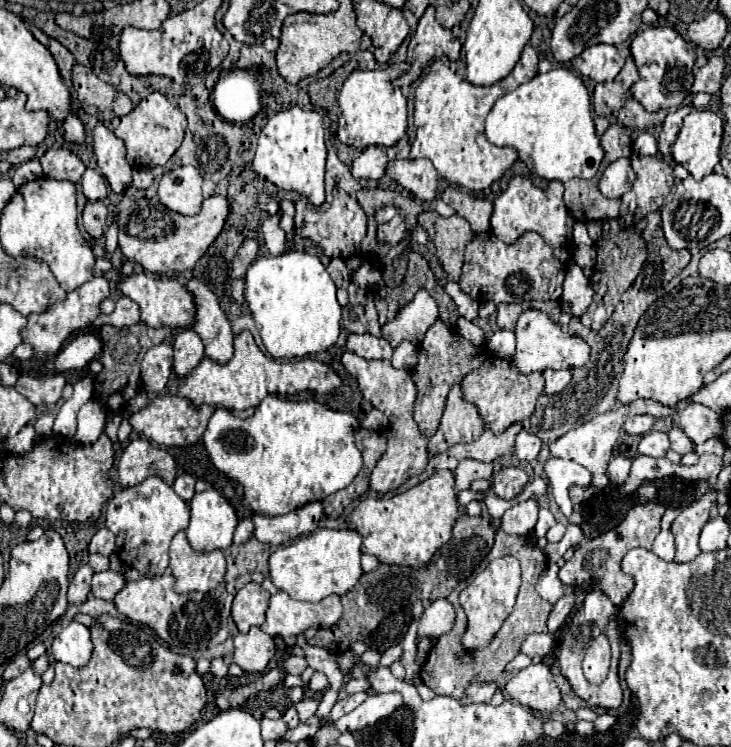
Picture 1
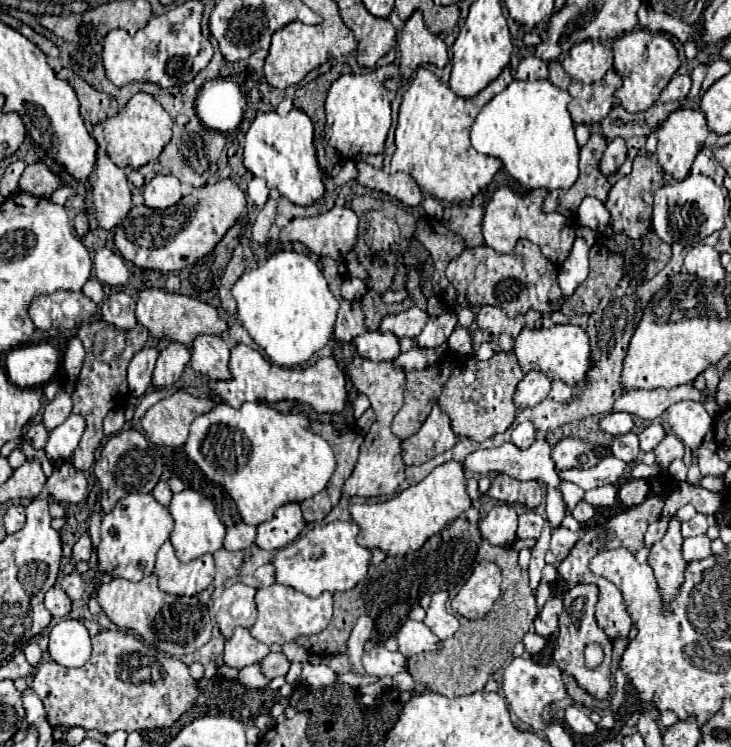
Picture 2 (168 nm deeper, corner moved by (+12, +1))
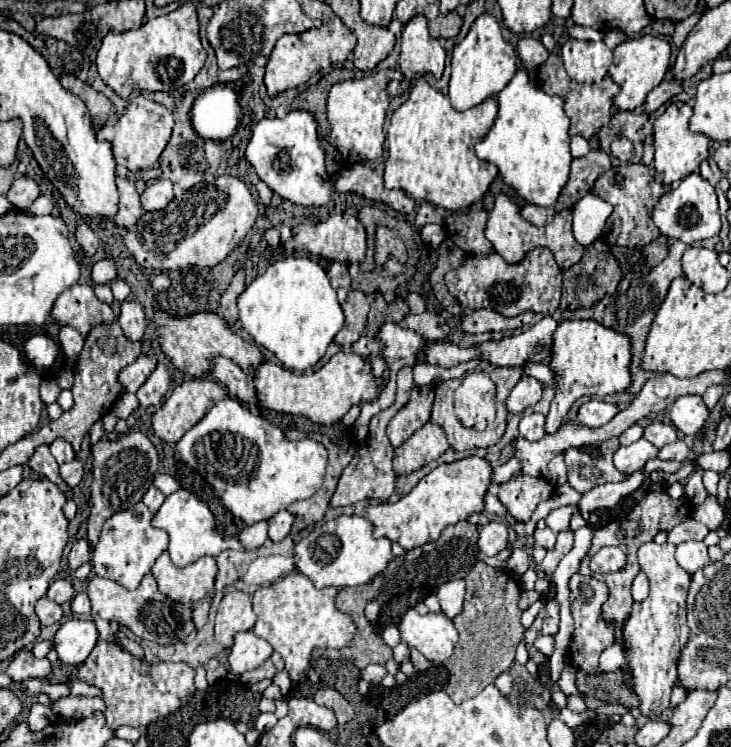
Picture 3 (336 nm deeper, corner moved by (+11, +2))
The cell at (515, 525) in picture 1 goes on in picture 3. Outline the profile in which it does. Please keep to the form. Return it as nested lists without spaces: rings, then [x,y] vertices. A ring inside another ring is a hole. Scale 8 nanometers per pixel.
[[[491,520],[489,524],[479,528],[479,540],[477,540],[477,548],[485,554],[485,556],[495,556],[497,552],[507,548],[507,536],[509,536],[509,528],[505,522],[501,520]]]

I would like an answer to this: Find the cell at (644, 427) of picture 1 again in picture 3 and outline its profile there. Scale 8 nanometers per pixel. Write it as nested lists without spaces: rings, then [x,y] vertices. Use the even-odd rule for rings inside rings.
[[[589,400],[589,402],[585,402],[585,404],[579,406],[575,422],[579,426],[599,428],[599,426],[607,424],[617,412],[619,412],[619,408],[615,404],[607,404],[603,400]]]

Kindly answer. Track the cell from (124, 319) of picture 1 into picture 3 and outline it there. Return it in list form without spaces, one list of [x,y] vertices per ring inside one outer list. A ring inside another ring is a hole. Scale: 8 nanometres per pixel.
[[[127,300],[121,304],[119,308],[119,318],[117,322],[121,324],[125,336],[129,340],[141,340],[143,334],[145,334],[145,328],[147,328],[147,318],[145,318],[145,312],[141,308],[139,302],[135,300]]]

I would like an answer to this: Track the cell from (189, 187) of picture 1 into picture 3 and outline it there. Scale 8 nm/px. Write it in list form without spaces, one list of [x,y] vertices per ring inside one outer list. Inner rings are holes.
[[[165,178],[149,182],[145,192],[141,194],[141,204],[145,212],[163,210],[171,200],[173,200],[173,184]]]

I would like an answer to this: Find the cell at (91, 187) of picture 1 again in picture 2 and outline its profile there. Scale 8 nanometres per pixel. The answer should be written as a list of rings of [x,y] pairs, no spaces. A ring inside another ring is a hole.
[[[62,185],[58,191],[54,191],[52,193],[52,201],[54,203],[58,203],[58,205],[64,205],[70,197],[74,197],[74,195],[78,195],[78,191],[76,191],[76,187],[74,185]]]

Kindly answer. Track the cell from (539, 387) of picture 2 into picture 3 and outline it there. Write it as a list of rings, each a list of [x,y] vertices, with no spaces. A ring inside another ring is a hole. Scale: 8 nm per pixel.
[[[523,376],[507,396],[507,412],[521,414],[527,406],[533,406],[535,402],[541,400],[541,392],[543,392],[543,386],[539,380],[531,376]]]

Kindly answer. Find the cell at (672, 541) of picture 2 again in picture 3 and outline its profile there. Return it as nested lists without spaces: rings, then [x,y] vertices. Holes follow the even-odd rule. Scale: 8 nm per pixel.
[[[647,542],[637,552],[639,566],[647,574],[651,590],[643,602],[635,602],[629,618],[623,626],[623,650],[633,678],[633,688],[641,700],[641,712],[649,718],[659,718],[659,714],[669,708],[671,688],[677,680],[677,658],[689,642],[687,626],[687,588],[691,576],[677,564],[675,546],[669,542],[655,544]]]

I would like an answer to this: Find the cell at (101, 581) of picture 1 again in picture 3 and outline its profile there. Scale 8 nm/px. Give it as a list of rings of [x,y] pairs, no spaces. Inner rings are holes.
[[[53,580],[49,590],[47,590],[47,598],[57,602],[57,604],[65,604],[71,602],[73,598],[73,586],[67,580]]]

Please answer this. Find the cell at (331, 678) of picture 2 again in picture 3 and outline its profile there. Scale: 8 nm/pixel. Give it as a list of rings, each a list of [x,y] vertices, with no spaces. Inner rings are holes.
[[[291,572],[283,578],[279,578],[277,582],[273,582],[267,588],[259,588],[253,594],[253,612],[257,614],[257,624],[253,628],[253,632],[261,638],[265,638],[275,652],[281,654],[283,662],[285,662],[285,670],[289,672],[289,678],[293,684],[297,684],[309,666],[309,656],[315,648],[345,648],[353,642],[355,636],[355,622],[349,614],[337,610],[335,606],[335,596],[337,596],[337,588],[329,586],[329,588],[315,588],[313,582],[309,578],[305,578],[305,574],[301,572]]]

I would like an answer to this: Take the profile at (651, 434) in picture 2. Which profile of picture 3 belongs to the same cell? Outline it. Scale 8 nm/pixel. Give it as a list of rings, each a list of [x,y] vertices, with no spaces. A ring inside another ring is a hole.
[[[651,422],[647,428],[645,428],[645,434],[643,434],[645,440],[649,440],[653,446],[661,448],[665,444],[671,444],[671,442],[677,442],[677,430],[669,424],[663,424],[663,422]]]

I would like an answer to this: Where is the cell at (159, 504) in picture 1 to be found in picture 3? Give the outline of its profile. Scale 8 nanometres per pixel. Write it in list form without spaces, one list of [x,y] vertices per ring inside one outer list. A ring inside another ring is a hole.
[[[139,502],[129,510],[117,512],[105,522],[99,536],[99,544],[91,552],[91,566],[97,576],[115,580],[127,590],[135,590],[139,586],[143,576],[151,572],[155,560],[167,550],[169,544],[169,536],[165,534],[165,530],[153,528],[151,518],[153,514],[147,510],[147,506]]]

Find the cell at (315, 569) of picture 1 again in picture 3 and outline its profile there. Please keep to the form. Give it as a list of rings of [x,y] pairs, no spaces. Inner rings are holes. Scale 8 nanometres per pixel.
[[[337,516],[327,520],[295,546],[295,568],[311,578],[317,588],[347,588],[367,584],[381,574],[391,560],[391,540],[373,538],[373,524],[363,516]]]

